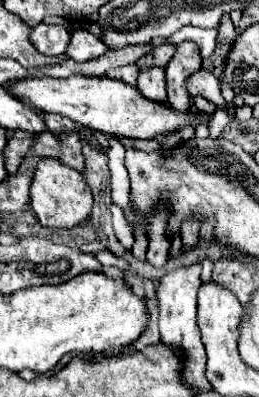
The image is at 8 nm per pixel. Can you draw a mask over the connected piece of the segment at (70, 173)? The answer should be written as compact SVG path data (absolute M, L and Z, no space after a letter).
M43 158L37 164L31 192L29 192L29 204L37 216L37 220L47 228L75 228L81 222L85 222L91 214L93 196L91 190L83 178L81 172L75 172L73 168L67 168L63 162L55 158Z

